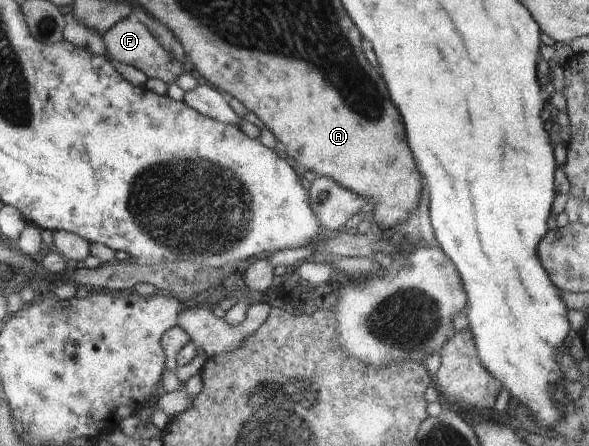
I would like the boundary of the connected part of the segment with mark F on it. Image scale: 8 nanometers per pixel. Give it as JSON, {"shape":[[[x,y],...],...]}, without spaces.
{"shape":[[[133,17],[118,21],[101,36],[101,39],[110,59],[133,66],[141,70],[148,78],[158,78],[162,82],[172,83],[190,68],[187,61],[177,61],[165,48],[162,48],[162,45],[150,34],[150,31]]]}

